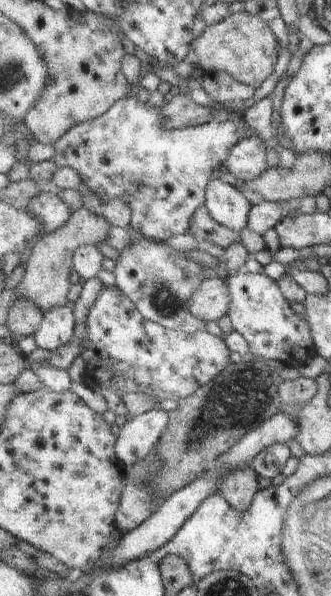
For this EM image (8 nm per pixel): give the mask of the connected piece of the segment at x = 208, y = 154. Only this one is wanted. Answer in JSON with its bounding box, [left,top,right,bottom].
[52,97,246,242]

